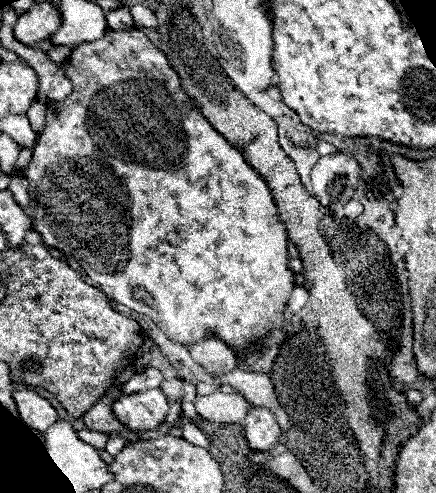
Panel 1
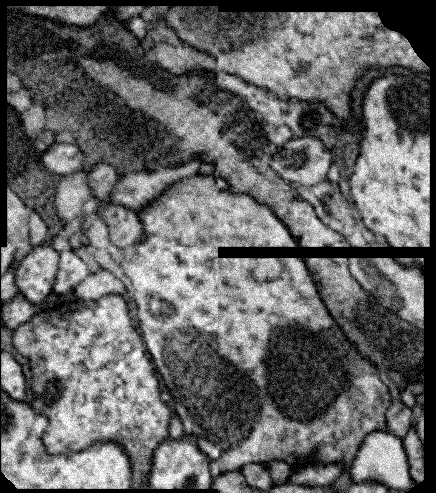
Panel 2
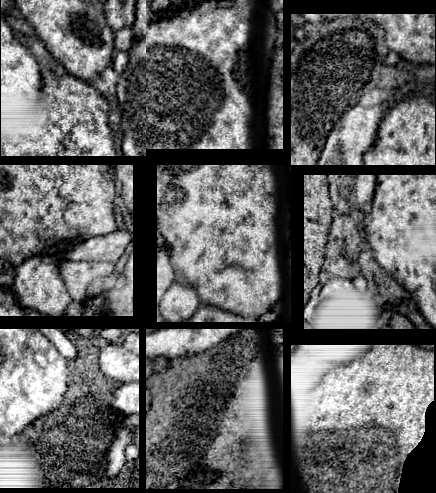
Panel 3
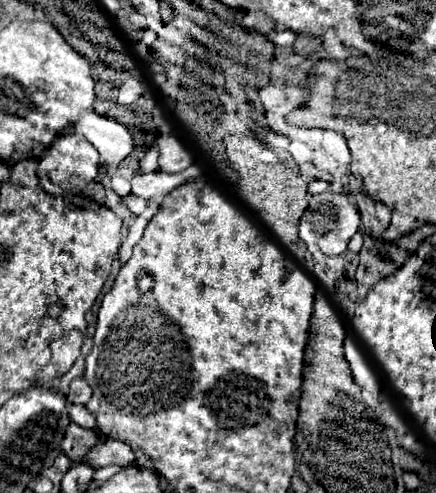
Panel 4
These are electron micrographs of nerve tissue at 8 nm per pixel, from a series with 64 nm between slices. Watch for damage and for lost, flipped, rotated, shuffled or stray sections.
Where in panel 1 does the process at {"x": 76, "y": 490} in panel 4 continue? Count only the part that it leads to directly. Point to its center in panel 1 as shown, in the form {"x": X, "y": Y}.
{"x": 7, "y": 148}

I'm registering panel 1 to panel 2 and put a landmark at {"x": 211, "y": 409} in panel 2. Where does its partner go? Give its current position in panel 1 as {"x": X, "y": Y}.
{"x": 55, "y": 207}

